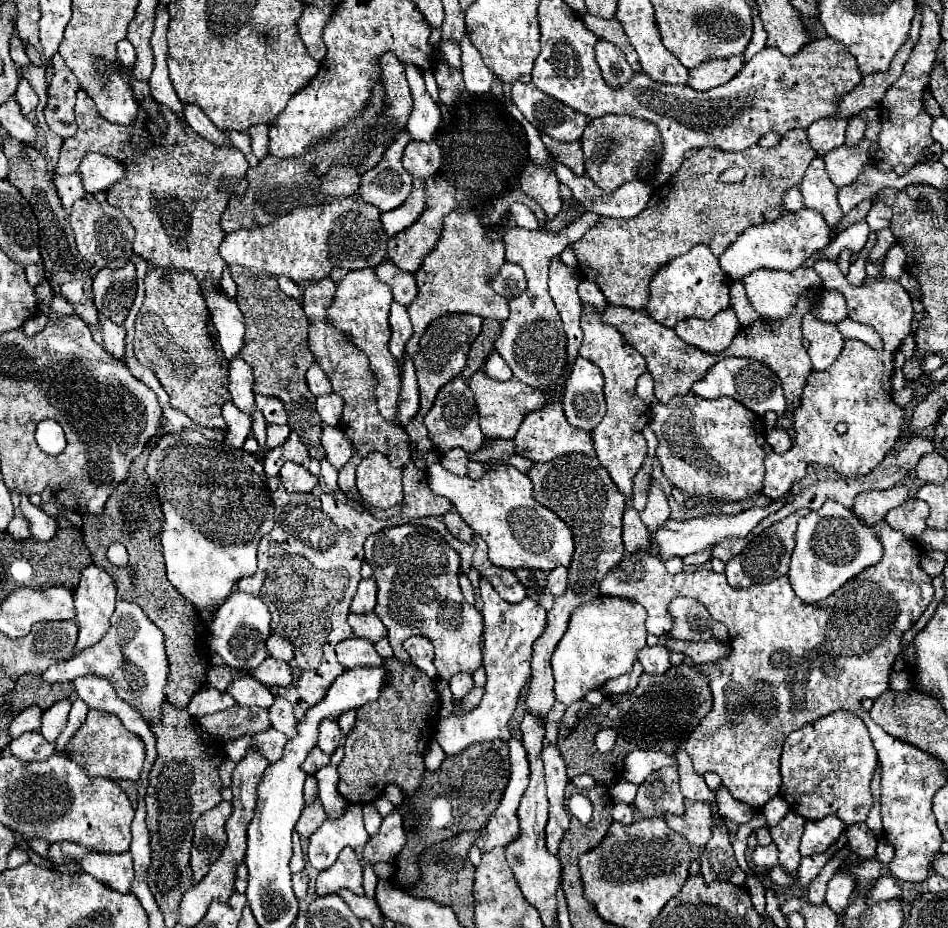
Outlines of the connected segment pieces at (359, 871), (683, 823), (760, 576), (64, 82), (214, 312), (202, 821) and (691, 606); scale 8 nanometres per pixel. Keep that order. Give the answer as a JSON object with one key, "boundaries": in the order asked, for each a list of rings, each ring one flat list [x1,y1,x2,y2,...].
{"boundaries":[[[345,848,341,850,337,862,319,872,317,880,315,880,315,892,319,896,327,896,333,892,339,892,341,888,347,888,351,892,355,892,357,896,363,896,363,868,353,852,353,848]],[[685,800,685,814,663,814,667,826,689,840,691,846,703,848,711,838,711,802]],[[797,510,795,514,787,516,781,522,775,522,773,526,769,526,767,530,763,530,761,534,757,534,747,548,743,548,743,552,739,552,737,556,733,556,727,562,727,580,733,588,749,588,755,584,767,584,777,580,779,576,785,576,789,572,789,560,795,548,795,528,797,528,797,520,803,518,807,512,805,510]],[[55,54,51,60,53,60,53,78,47,90,49,100,45,106,45,120,55,134,59,134,61,138,69,138,77,132,73,108,79,84,59,54]],[[209,280,203,282,203,296,211,312,211,322,217,328,225,358,231,360,239,356,239,350,243,348,245,326,243,326,243,314,237,308,237,302,229,300,225,292,213,286]],[[221,802,213,810,207,810,195,822,195,836,191,848,191,870,193,880,201,882,201,878,209,872,211,864,219,858,227,836,225,836,225,820,231,816,231,802]],[[675,598,669,606,675,624,667,636,677,640,691,640,691,642,707,642,713,638,711,632,711,616,709,612,695,602,693,598]]]}

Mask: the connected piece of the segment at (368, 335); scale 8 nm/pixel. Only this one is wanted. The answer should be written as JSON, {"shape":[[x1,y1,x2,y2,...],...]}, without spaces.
{"shape":[[363,268,363,270,353,270,349,272,339,284,335,298,331,306,327,308,327,318,333,328,337,328,341,334,345,334,365,356,369,358,371,370,377,378,377,402,379,402,379,412,381,416,391,422,401,426,397,412,399,412,399,386,401,386,401,374,395,358,389,354,389,306,393,302,391,290,387,284,379,282,375,278,373,268]]}

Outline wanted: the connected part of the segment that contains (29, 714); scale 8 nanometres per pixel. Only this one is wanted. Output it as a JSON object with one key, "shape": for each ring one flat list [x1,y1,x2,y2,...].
{"shape":[[31,706,23,710,13,722,11,722,11,738,19,738,23,732,35,732,41,728,41,710,37,706]]}

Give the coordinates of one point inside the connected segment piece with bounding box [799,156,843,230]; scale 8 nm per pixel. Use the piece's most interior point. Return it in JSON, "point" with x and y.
{"point":[819,193]}

